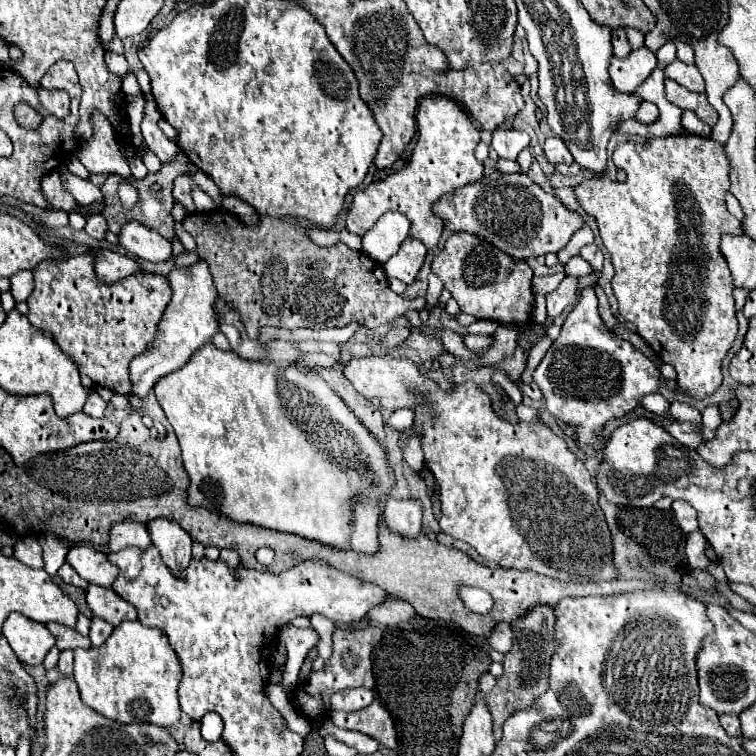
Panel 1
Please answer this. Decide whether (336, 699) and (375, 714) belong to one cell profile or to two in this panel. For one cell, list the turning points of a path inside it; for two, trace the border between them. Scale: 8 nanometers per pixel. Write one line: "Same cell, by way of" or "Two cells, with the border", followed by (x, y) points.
Two cells, with the border (330, 713), (342, 711), (358, 712), (359, 710), (363, 710), (363, 708), (367, 708), (367, 706), (370, 706), (376, 699)

